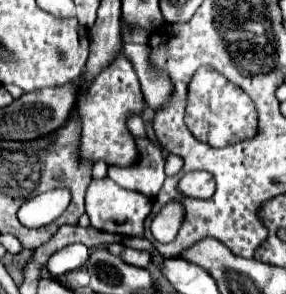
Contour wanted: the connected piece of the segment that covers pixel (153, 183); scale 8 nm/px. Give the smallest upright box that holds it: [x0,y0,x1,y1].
[109,137,165,197]

